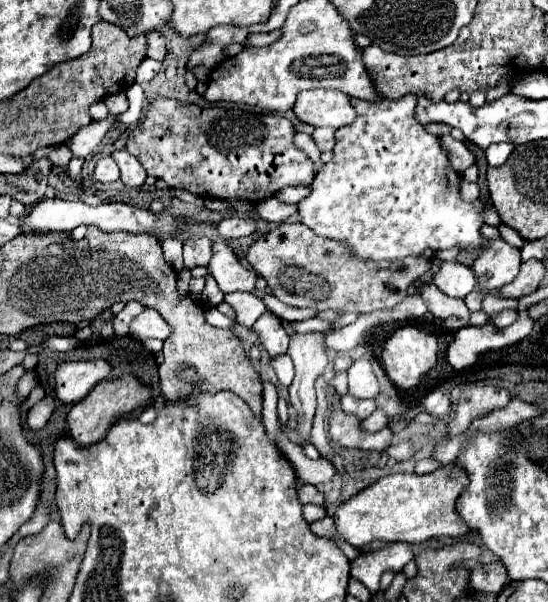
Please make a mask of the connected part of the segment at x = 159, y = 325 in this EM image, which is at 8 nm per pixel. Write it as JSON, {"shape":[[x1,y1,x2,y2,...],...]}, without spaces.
{"shape":[[144,309,144,313,140,313,132,321,130,335,134,339,160,339,160,341,164,341,170,337,170,325,164,321,162,315,158,315,158,311]]}

